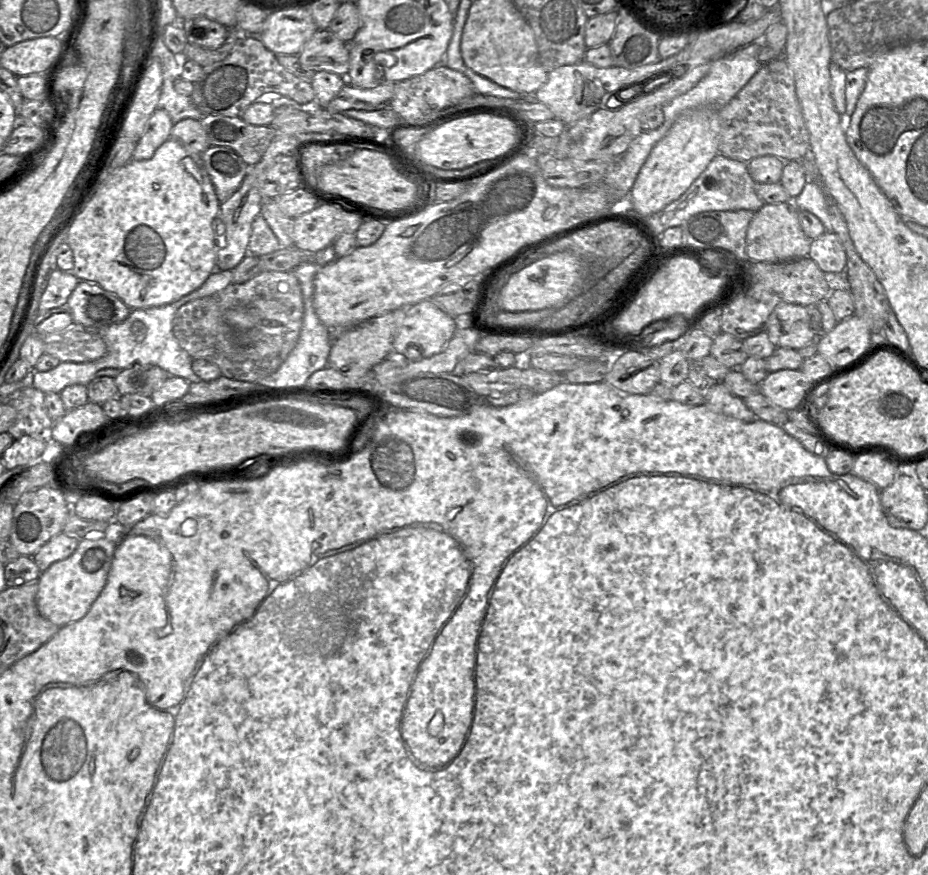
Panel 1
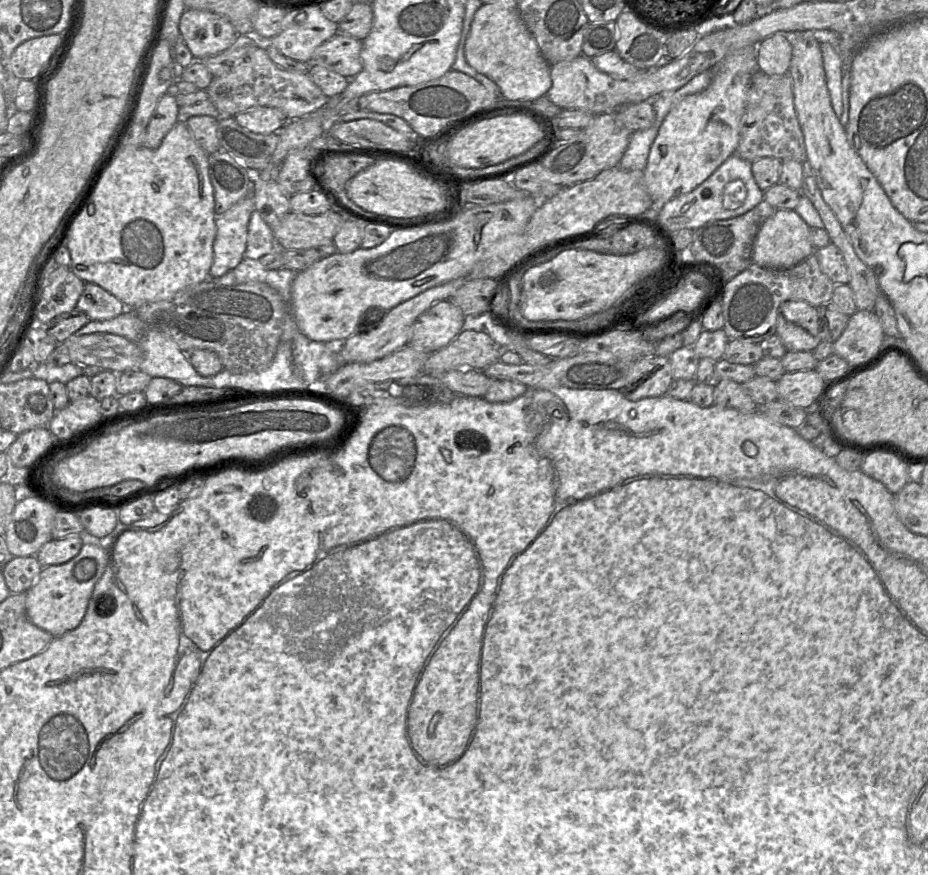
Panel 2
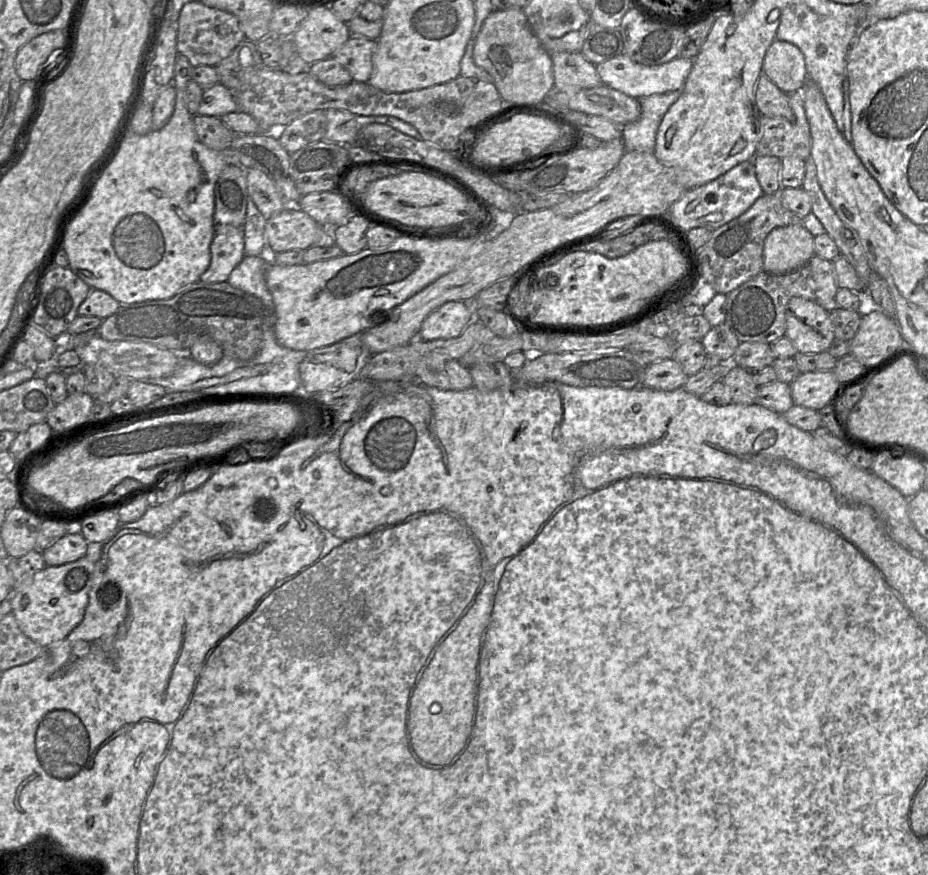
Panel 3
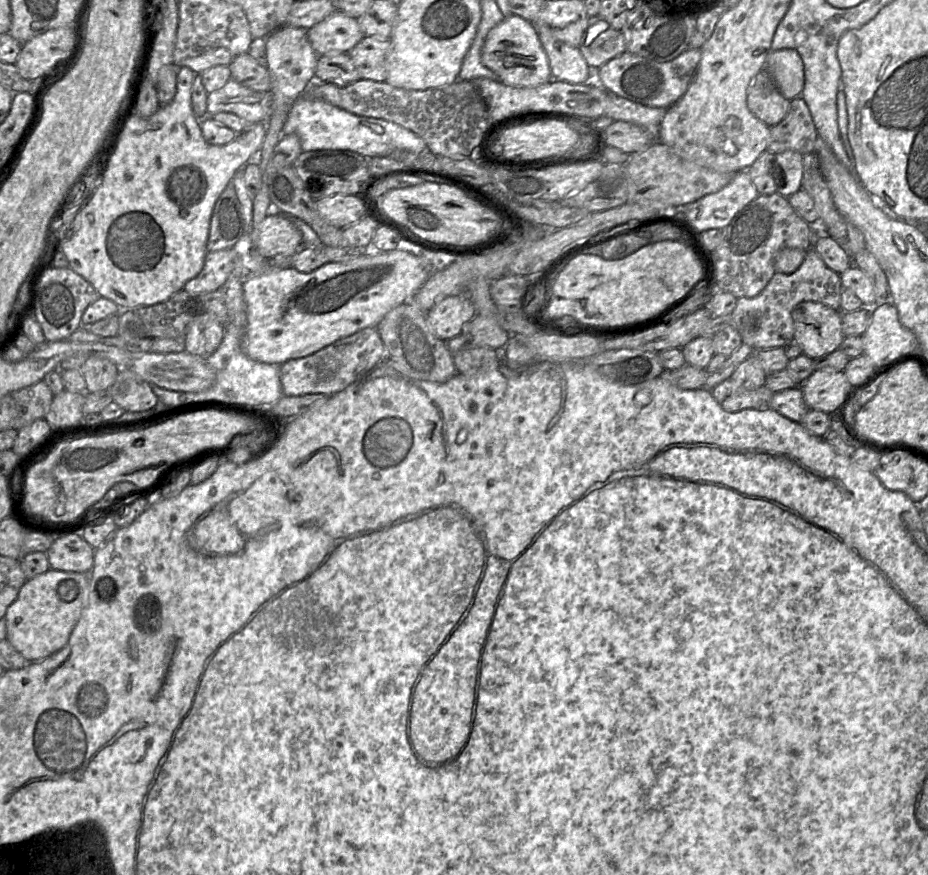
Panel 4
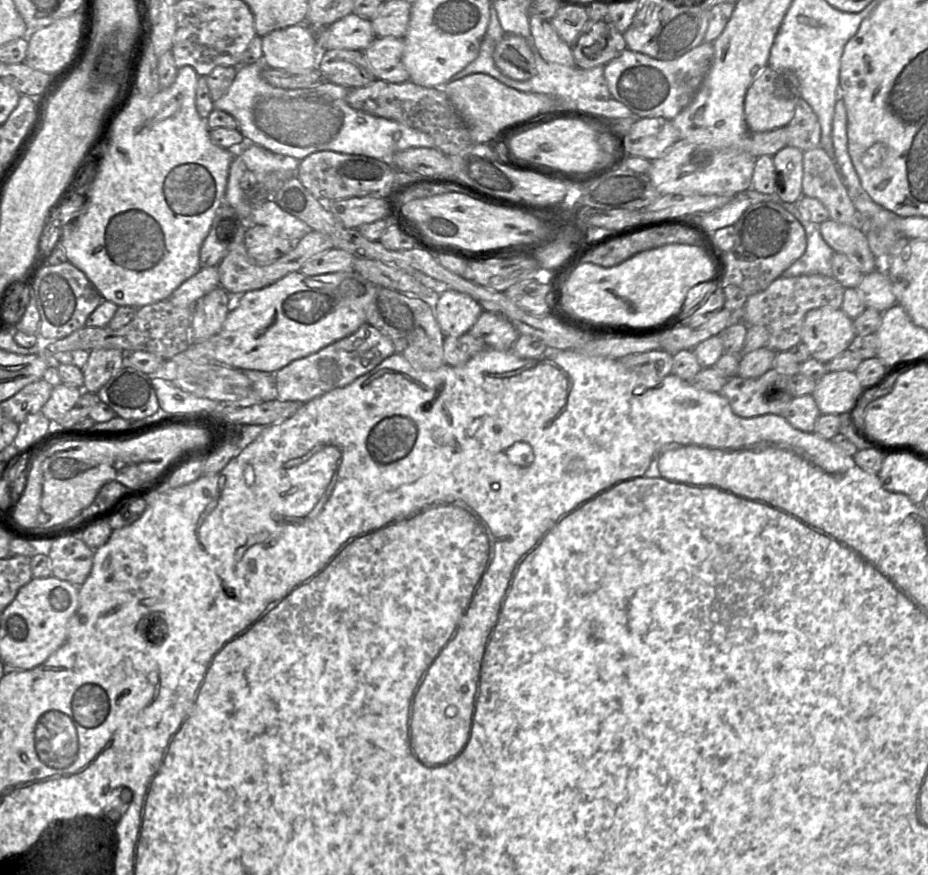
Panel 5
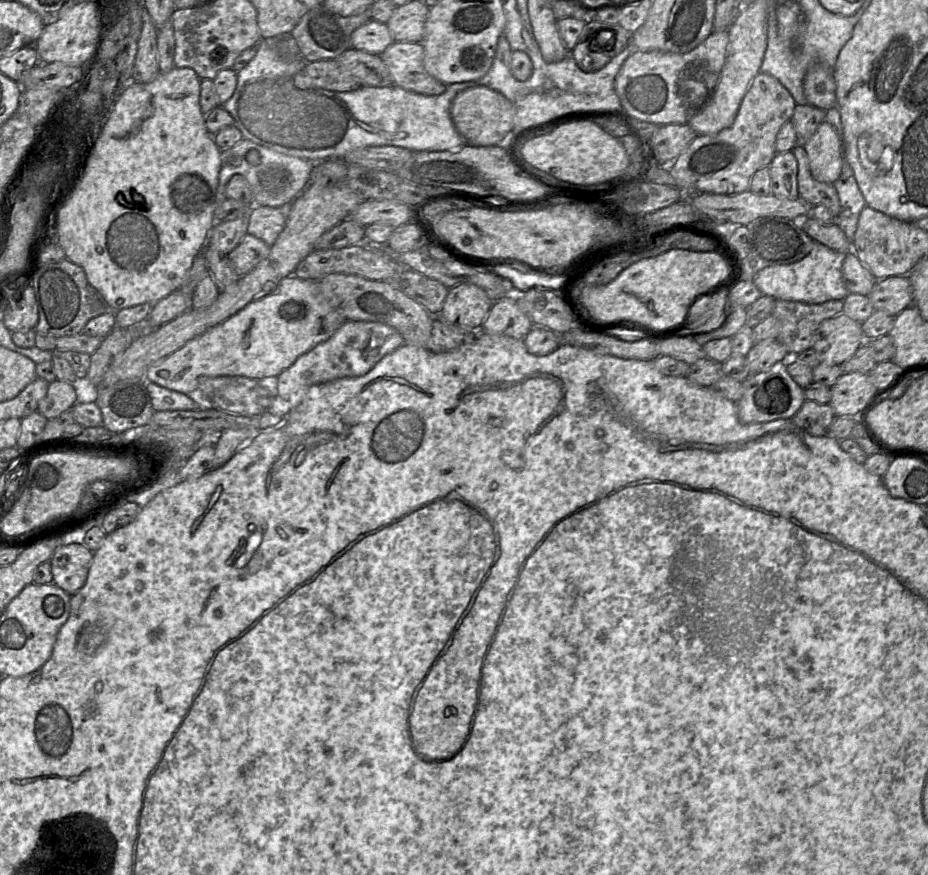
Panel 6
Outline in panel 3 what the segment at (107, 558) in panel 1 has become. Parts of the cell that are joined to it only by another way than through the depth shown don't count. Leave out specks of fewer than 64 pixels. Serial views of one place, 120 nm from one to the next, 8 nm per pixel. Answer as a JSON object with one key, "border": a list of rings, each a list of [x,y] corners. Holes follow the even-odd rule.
{"border":[[[87,556],[63,565],[46,565],[19,589],[14,590],[10,596],[11,613],[15,616],[23,633],[45,648],[66,638],[84,617],[89,602],[89,591],[94,571],[95,563],[89,560]]]}

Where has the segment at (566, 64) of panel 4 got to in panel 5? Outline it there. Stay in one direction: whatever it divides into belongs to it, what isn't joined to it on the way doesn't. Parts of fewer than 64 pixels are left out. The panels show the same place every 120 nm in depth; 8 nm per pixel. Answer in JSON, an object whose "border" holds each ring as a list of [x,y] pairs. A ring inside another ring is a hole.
{"border":[[[530,15],[529,26],[534,45],[545,61],[575,67],[571,46],[559,37],[549,20]]]}

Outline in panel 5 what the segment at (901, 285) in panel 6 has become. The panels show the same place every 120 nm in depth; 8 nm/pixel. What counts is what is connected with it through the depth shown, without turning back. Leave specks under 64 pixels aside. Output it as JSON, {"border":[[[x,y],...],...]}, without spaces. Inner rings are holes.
{"border":[[[875,270],[864,274],[857,289],[866,308],[874,308],[883,313],[898,303],[893,282],[886,271]]]}

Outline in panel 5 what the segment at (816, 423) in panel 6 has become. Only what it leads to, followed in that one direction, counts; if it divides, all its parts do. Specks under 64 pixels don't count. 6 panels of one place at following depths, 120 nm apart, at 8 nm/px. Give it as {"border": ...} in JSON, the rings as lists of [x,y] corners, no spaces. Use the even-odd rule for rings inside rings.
{"border":[[[812,395],[793,397],[787,408],[780,414],[794,428],[814,433],[814,426],[821,415]]]}

